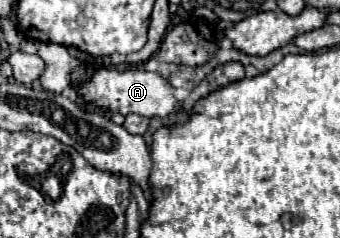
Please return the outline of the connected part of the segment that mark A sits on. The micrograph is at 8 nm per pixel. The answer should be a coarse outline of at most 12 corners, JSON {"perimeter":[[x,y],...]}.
{"perimeter":[[99,69],[79,95],[123,115],[167,117],[171,83],[143,69]]}

